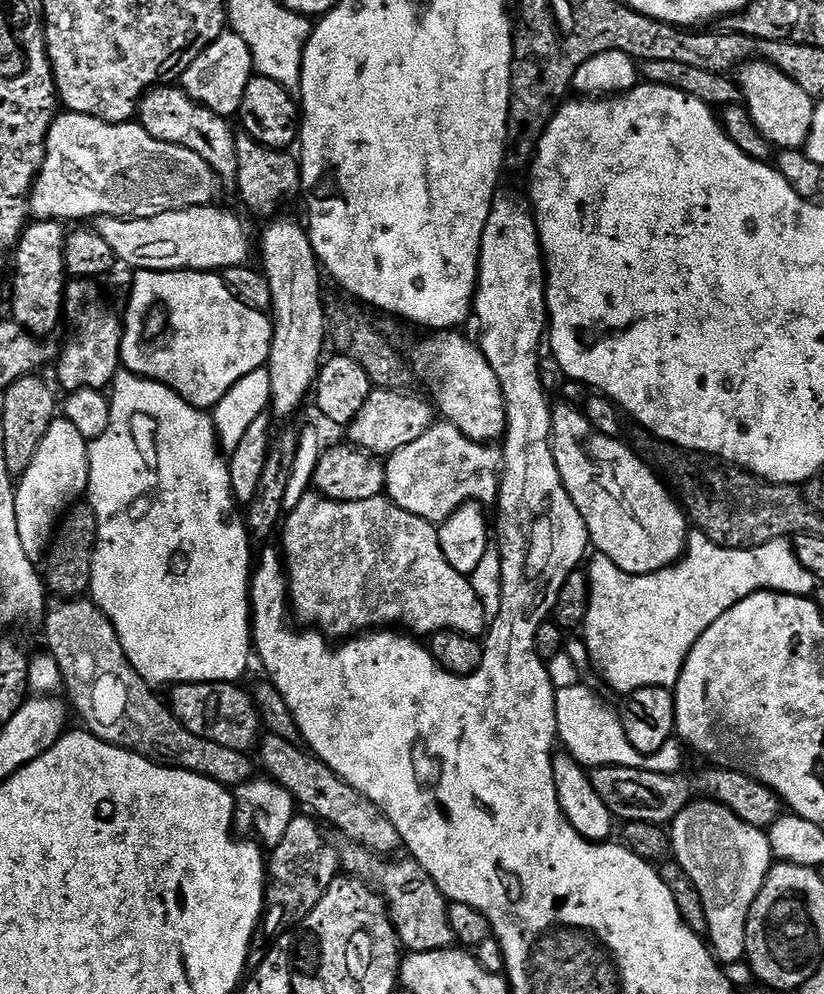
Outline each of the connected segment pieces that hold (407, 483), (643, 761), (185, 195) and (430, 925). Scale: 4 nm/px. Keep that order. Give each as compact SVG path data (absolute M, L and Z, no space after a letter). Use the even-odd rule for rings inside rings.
M436 422L426 430L426 434L422 434L422 438L387 457L384 465L386 496L402 510L439 526L463 504L495 505L500 494L501 467L499 447L468 440L466 434L453 424Z
M586 684L556 689L555 724L557 739L564 744L567 755L572 756L586 770L618 766L619 768L649 769L652 773L677 775L683 768L683 747L677 739L670 739L654 755L644 756L634 750L622 729L619 713L612 709Z
M64 110L53 120L48 131L48 136L44 140L44 166L40 170L40 175L36 177L35 184L32 185L30 212L36 220L58 220L61 222L69 222L68 220L88 222L88 219L91 221L93 218L102 216L113 216L119 220L141 220L142 218L154 218L158 214L166 214L174 210L182 210L184 212L187 208L202 208L211 205L215 201L212 199L219 194L220 187L222 187L220 177L217 176L216 172L213 171L210 165L197 152L189 148L184 148L181 144L171 144L170 142L162 142L158 138L154 138L138 122L107 124L104 120L99 120L93 116Z
M351 842L345 843L343 846L345 848L341 847L339 849L341 869L343 869L347 875L355 876L356 879L364 881L365 884L372 885L372 887L375 888L381 896L383 896L384 903L388 906L388 913L392 915L392 924L396 928L396 937L400 939L401 945L403 945L408 952L429 952L430 950L442 950L443 948L453 947L454 941L452 938L452 931L450 930L450 918L448 917L449 901L446 899L444 893L440 891L440 887L438 887L434 882L434 878L430 878L430 874L426 874L426 870L417 862L417 860L403 858L404 860L397 859L393 862L391 859L383 856L375 856L370 850L366 850L362 846L358 846Z

